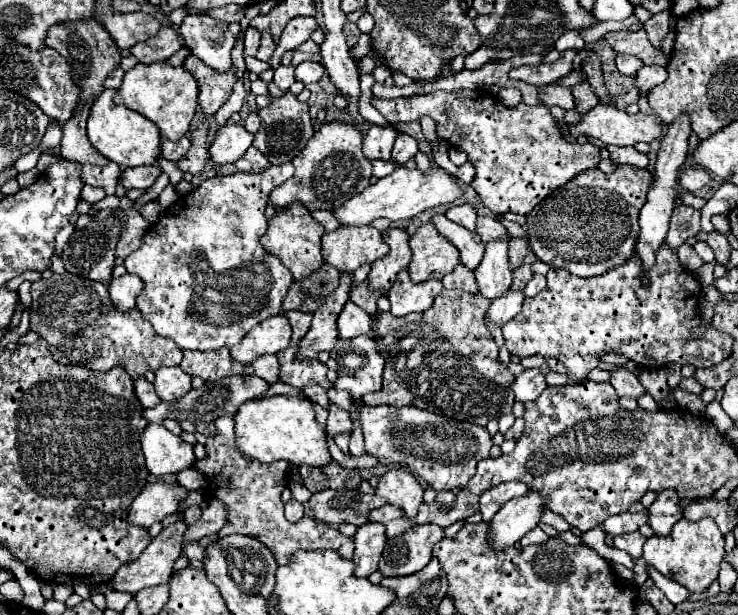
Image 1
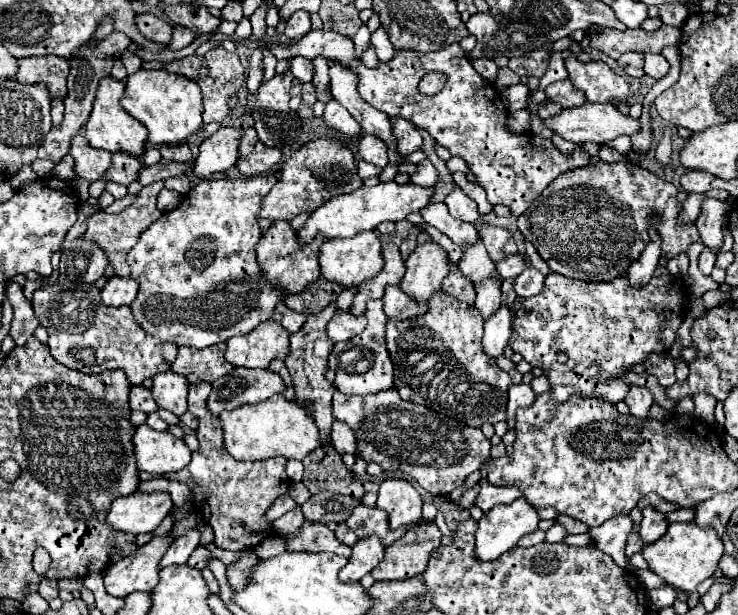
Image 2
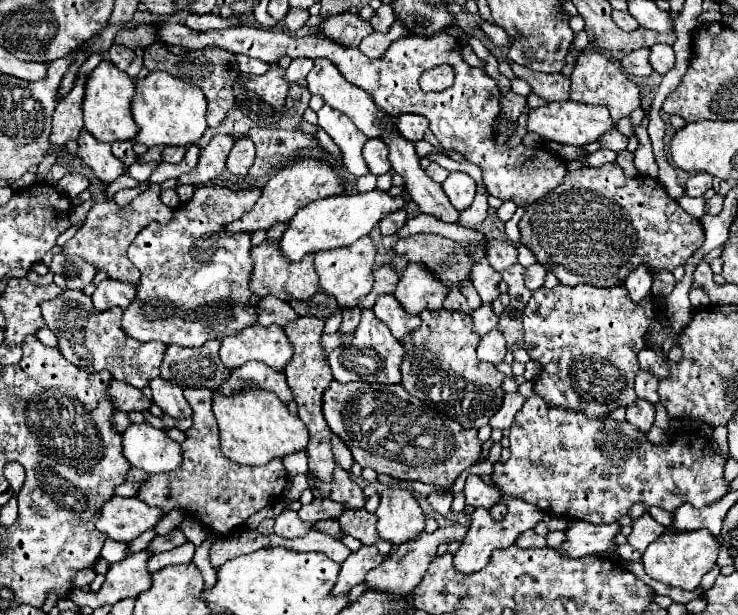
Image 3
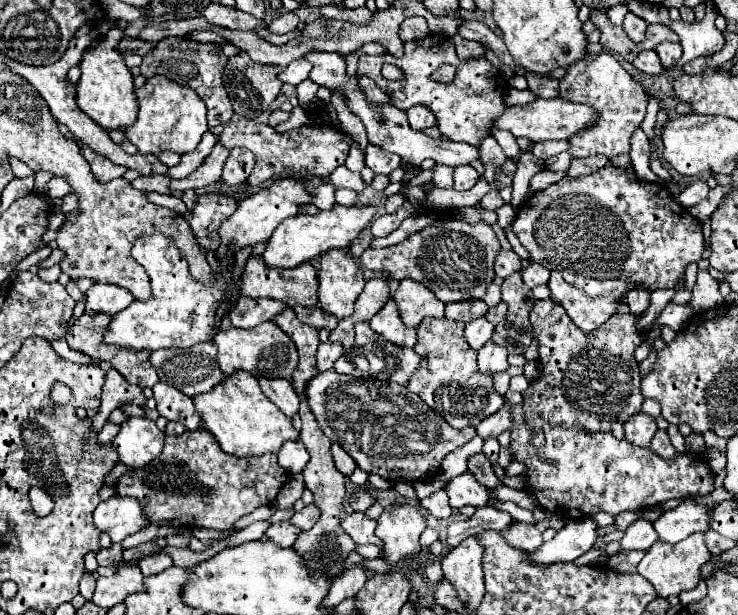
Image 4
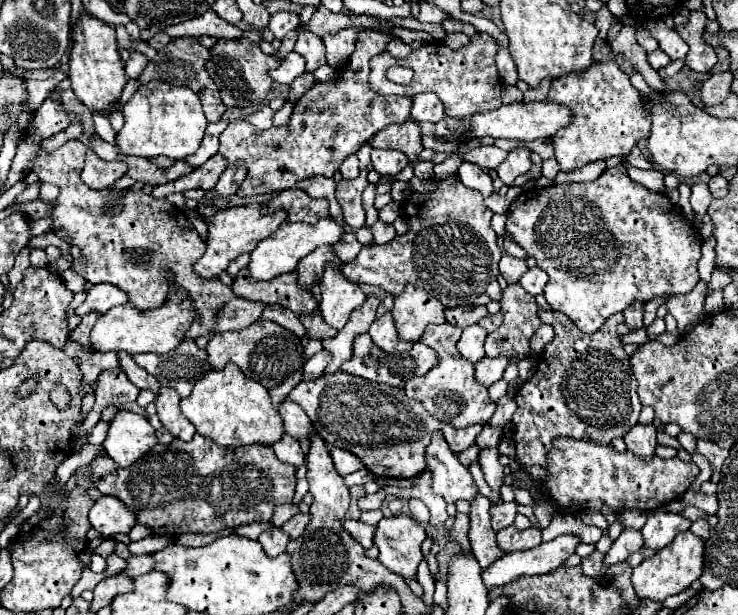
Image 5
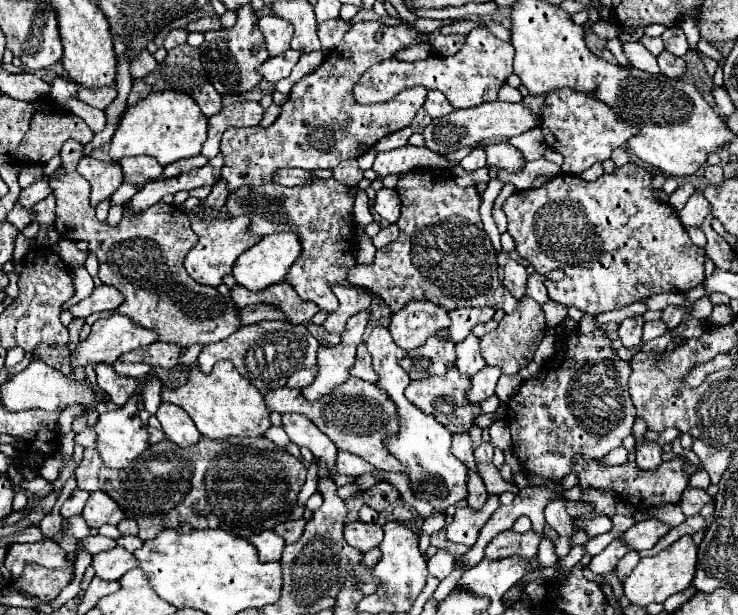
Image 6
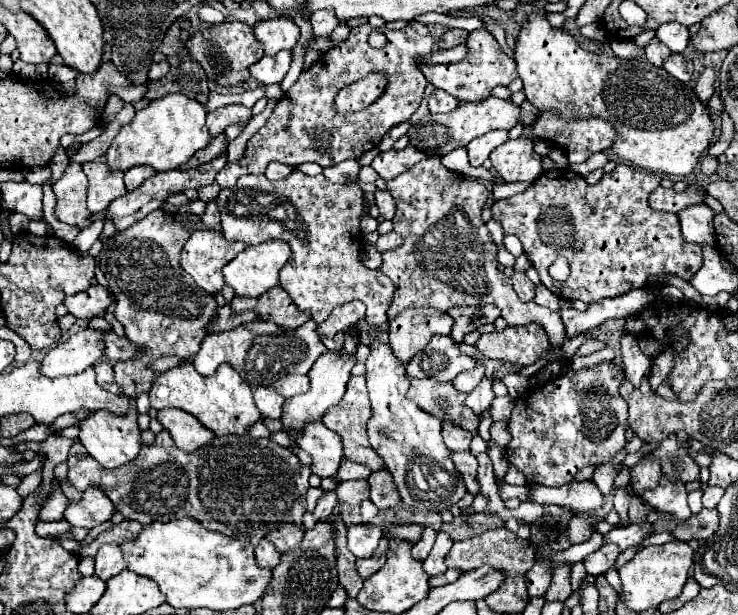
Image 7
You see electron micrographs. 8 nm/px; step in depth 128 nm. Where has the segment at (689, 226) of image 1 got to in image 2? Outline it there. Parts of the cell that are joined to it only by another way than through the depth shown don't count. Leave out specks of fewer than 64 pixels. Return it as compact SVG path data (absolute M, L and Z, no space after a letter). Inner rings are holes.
M689 194L686 202L682 204L682 214L680 222L694 222L698 218L702 201L705 199L704 194Z

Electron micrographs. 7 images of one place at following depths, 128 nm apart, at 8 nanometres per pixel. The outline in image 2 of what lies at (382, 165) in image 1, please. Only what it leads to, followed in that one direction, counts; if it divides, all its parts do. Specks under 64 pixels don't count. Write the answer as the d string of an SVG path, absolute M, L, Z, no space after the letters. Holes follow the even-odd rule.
M358 160L358 176L360 176L362 180L372 178L372 176L378 176L380 172L382 172L380 168L376 168L376 166L372 166L372 164L364 162L364 160Z

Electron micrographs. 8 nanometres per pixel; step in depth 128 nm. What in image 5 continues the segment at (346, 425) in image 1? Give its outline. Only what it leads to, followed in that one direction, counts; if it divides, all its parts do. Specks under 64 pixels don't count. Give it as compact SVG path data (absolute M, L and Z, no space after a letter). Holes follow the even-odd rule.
M332 448L330 454L332 454L332 460L334 460L336 472L340 476L348 476L348 474L364 468L364 464L360 464L360 458L352 456L352 452L344 452L342 448Z

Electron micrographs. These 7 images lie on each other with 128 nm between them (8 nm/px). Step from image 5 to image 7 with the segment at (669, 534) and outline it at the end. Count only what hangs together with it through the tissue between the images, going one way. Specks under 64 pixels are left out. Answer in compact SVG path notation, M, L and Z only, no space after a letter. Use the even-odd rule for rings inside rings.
M628 524L624 528L612 528L608 534L604 534L602 544L614 542L620 550L626 550L628 546L640 544L648 534L652 534L652 524Z

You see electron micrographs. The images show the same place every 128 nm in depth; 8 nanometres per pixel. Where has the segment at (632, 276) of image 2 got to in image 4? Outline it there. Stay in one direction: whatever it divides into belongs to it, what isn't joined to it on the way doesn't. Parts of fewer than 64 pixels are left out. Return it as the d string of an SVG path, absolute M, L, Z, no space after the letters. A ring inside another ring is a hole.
M630 290L626 294L626 304L628 304L630 312L634 312L634 314L646 312L646 308L650 306L650 294L648 294L648 290Z

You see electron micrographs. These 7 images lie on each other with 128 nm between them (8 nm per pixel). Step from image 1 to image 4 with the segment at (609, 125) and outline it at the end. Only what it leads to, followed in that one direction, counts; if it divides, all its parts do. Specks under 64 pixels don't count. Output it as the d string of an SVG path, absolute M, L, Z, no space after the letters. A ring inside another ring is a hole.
M536 98L530 104L524 106L510 106L502 112L500 118L496 118L496 122L492 122L492 130L508 130L512 132L516 138L528 138L532 142L540 142L540 140L568 140L568 136L576 134L578 130L586 128L588 124L596 122L596 110L584 104L574 104L562 98L554 98L554 100L544 100L544 98Z

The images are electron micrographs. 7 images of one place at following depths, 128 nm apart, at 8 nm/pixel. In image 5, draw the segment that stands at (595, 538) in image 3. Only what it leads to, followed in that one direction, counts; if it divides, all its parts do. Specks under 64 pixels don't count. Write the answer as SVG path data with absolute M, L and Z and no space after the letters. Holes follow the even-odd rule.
M564 534L554 538L552 542L542 542L540 548L528 552L508 552L496 562L492 562L482 572L482 580L486 588L498 588L518 580L522 576L538 576L548 574L558 568L570 554L574 554L580 538L574 534Z

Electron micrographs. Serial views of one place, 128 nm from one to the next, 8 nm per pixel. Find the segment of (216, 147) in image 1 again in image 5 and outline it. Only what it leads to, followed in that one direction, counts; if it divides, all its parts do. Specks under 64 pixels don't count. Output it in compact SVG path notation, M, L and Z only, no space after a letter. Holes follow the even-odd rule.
M216 154L212 156L208 162L204 162L204 166L194 168L188 176L178 178L174 182L166 182L160 186L154 186L152 196L154 198L166 198L172 192L186 192L190 188L202 188L202 190L212 190L220 178L220 174L224 172L224 168L228 166L228 162Z

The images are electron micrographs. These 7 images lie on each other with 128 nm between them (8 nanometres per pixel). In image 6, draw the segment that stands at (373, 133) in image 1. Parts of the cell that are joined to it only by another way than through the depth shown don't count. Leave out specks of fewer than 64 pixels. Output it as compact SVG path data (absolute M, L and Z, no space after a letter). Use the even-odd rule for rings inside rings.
M404 146L388 152L378 152L372 170L382 178L388 174L402 174L416 168L429 170L444 170L454 168L458 162L446 160L444 156L428 150L428 148L416 148L416 146Z

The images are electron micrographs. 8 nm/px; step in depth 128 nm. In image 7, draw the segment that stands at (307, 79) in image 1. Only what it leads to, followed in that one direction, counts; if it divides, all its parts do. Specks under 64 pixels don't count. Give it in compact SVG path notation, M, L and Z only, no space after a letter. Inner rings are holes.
M278 52L276 56L264 56L260 62L252 64L250 74L262 84L280 84L292 62L292 52Z

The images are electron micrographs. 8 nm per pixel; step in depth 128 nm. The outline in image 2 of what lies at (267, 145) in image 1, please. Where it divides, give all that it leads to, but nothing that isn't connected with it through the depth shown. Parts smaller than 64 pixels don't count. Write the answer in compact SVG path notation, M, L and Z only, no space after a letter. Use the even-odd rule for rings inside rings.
M284 72L284 74L276 74L268 82L262 82L256 94L248 92L246 96L246 106L252 108L252 118L254 118L254 128L258 132L258 138L268 146L280 146L286 150L298 140L300 128L302 128L302 120L296 118L288 108L290 88L292 88L292 74Z

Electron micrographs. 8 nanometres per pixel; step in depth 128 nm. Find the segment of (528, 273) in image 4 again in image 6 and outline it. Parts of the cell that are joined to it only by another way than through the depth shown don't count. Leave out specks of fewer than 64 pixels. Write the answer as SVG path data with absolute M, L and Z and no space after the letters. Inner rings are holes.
M532 274L528 278L528 296L534 298L538 304L546 304L550 300L546 286L544 286L544 278L540 274Z

